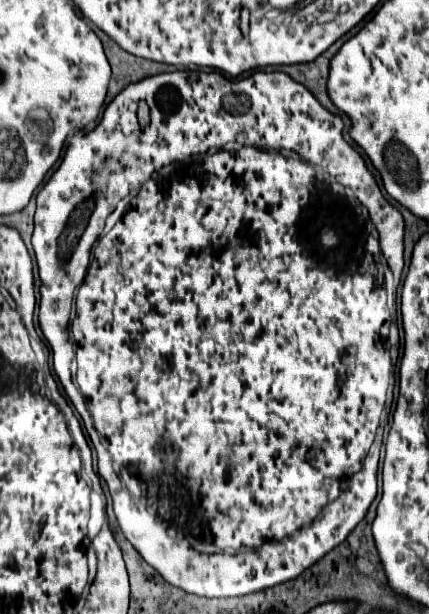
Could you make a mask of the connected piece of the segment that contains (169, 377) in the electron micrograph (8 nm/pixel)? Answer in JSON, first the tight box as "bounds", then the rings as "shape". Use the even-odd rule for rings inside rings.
{"bounds":[31,72,404,596],"shape":[[[192,72],[148,76],[140,82],[128,84],[106,106],[104,118],[94,130],[72,136],[62,164],[36,198],[38,206],[34,214],[31,242],[40,274],[40,328],[52,350],[54,372],[62,382],[67,398],[82,416],[82,422],[96,448],[98,474],[110,490],[114,514],[122,534],[168,584],[196,596],[246,596],[298,578],[306,568],[316,564],[348,538],[354,526],[366,516],[377,495],[377,472],[385,424],[381,423],[378,428],[378,422],[384,404],[390,408],[393,401],[388,399],[386,403],[386,392],[392,372],[392,358],[398,358],[382,356],[382,352],[390,352],[392,348],[388,340],[392,316],[386,304],[380,252],[390,266],[395,284],[399,285],[404,266],[404,218],[382,196],[376,178],[366,168],[364,158],[352,144],[344,140],[342,130],[342,118],[326,110],[306,86],[292,80],[284,72],[260,72],[240,80],[226,78],[220,72],[200,72],[200,76]],[[140,100],[146,100],[150,108],[150,122],[146,126],[142,126],[136,116]],[[278,150],[292,150],[298,156],[280,156]],[[308,162],[322,164],[332,178],[336,178],[342,186],[352,188],[354,196],[368,210],[348,190],[340,190],[328,182]],[[162,166],[172,166],[172,172],[176,174],[160,174]],[[120,204],[124,204],[120,220],[108,234],[100,236],[106,218]],[[96,240],[96,254],[90,262],[90,248]],[[74,294],[76,316],[70,320]],[[132,348],[138,348],[138,356],[132,356]],[[326,506],[328,520],[320,520]]]}

